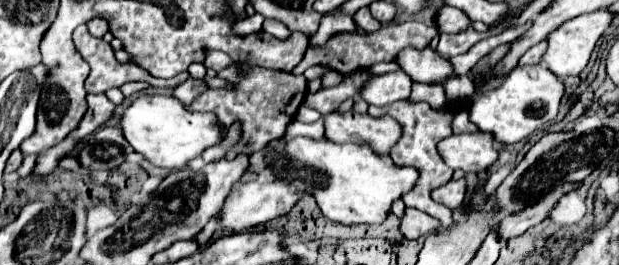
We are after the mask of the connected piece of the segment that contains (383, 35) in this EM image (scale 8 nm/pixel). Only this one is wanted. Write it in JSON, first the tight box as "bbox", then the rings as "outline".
{"bbox":[293,21,439,75],"outline":[[[407,21],[407,23],[391,23],[385,25],[383,29],[375,31],[375,33],[359,33],[359,31],[349,31],[349,33],[335,33],[327,39],[327,43],[315,47],[309,45],[307,53],[303,57],[303,61],[293,69],[293,73],[301,75],[305,69],[321,65],[321,67],[329,67],[333,71],[339,71],[341,75],[349,75],[355,69],[367,69],[373,63],[381,63],[381,61],[393,61],[397,57],[397,53],[405,47],[417,47],[423,49],[429,45],[429,41],[439,35],[437,27],[427,27],[423,23],[417,21]]]}

